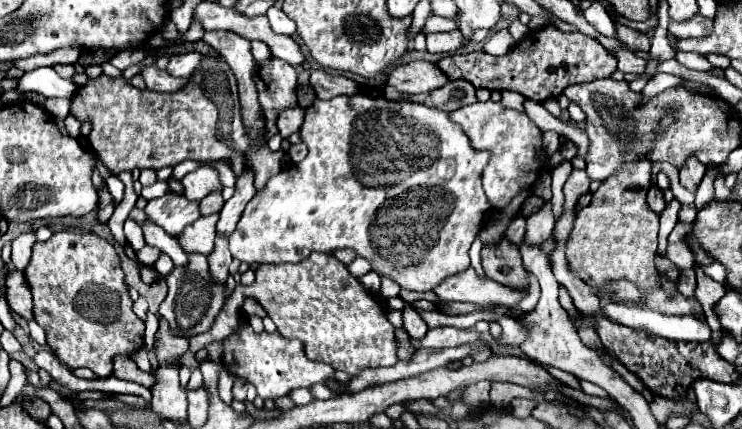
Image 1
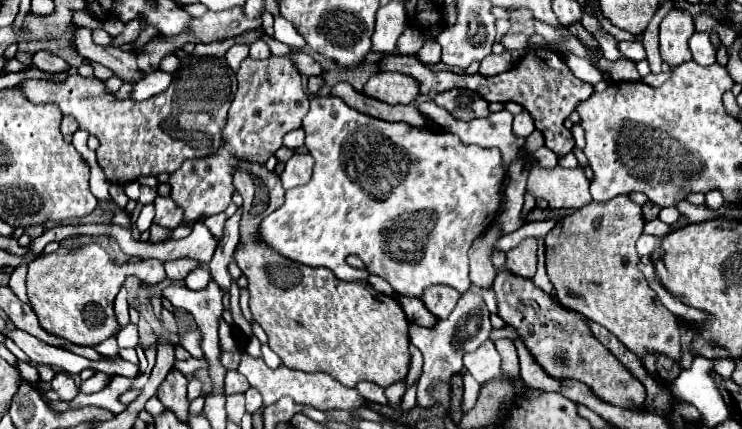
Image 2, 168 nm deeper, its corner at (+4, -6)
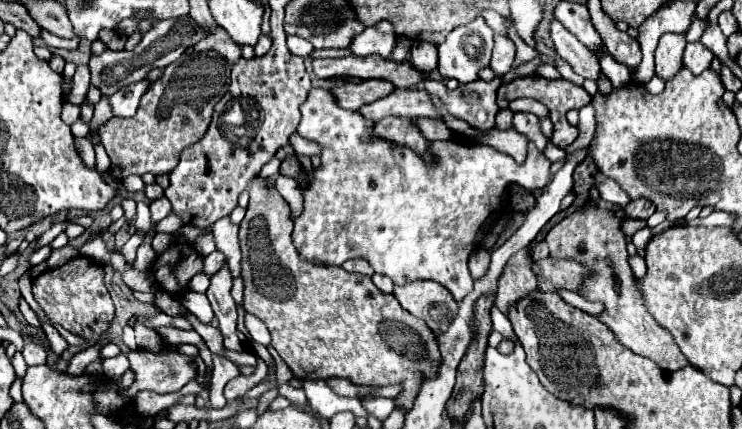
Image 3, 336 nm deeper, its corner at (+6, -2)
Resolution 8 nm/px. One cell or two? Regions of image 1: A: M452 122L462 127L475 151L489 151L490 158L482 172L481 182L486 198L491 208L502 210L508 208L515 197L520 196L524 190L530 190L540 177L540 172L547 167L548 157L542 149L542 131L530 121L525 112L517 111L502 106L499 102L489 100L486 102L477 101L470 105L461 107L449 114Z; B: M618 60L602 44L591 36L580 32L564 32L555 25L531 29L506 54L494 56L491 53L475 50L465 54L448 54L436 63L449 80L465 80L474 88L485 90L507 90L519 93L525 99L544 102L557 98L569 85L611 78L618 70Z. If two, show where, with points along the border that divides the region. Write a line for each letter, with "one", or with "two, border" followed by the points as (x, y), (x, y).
A: one
B: one

